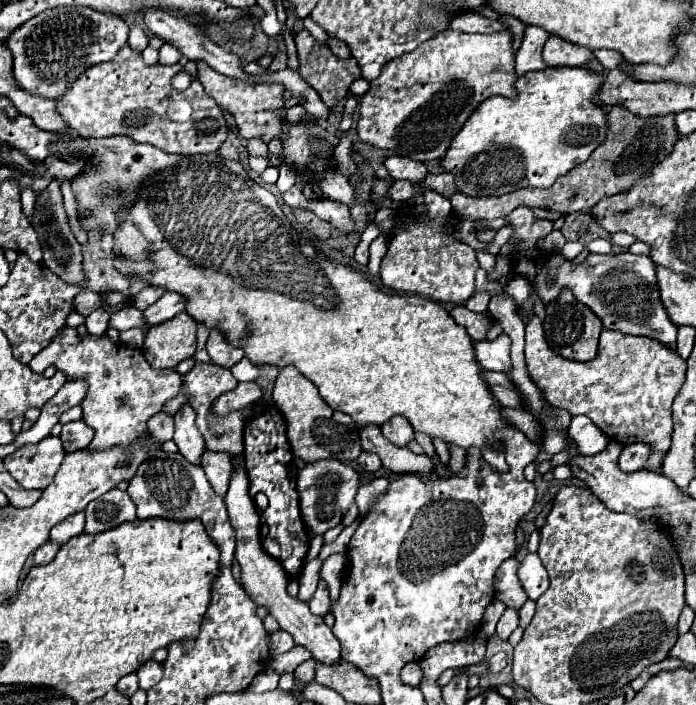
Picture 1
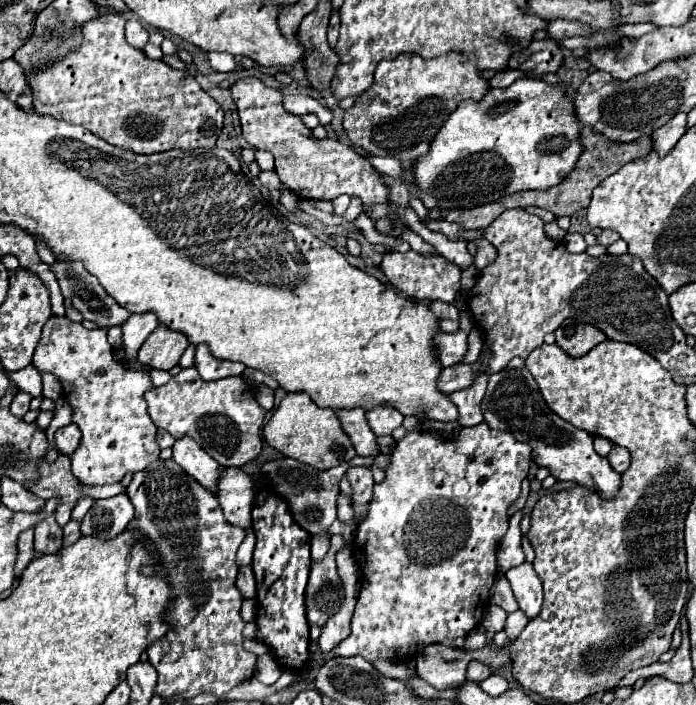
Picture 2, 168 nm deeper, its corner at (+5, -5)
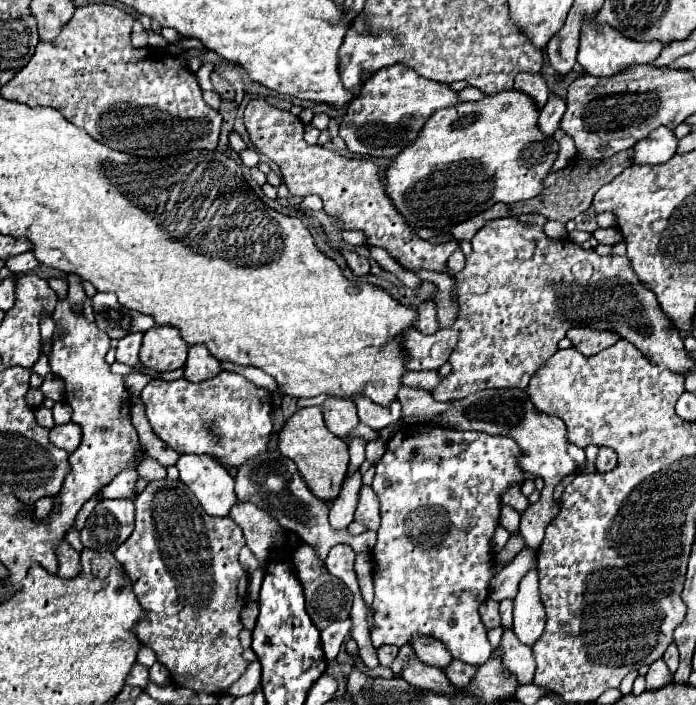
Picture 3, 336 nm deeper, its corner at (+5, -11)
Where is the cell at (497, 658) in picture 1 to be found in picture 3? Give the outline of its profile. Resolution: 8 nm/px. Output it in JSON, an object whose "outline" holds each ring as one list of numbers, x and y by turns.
{"outline":[[453,659,453,661,445,667,443,673,445,673,445,677,449,679,451,685,455,685,455,687,467,687,467,685,471,683,475,671,477,671,477,667,471,667,471,665,467,665,467,663,461,663,459,659]]}

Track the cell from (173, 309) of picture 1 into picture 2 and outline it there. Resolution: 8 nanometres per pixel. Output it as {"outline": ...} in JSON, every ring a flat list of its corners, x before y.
{"outline":[[151,311,135,313,123,323,123,343,127,347,127,361,133,361,137,357,141,343,149,337,149,333,157,325,159,325,159,321]]}

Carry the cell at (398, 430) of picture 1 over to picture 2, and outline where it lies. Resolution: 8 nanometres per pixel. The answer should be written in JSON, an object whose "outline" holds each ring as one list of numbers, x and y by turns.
{"outline":[[377,407,367,413,367,421,375,435,391,435,395,429,401,427,403,415,397,413,393,407]]}

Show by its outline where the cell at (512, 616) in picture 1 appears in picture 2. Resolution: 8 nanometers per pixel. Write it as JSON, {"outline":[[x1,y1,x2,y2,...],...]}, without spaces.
{"outline":[[491,605,491,607,489,607,489,611,487,611,487,615,485,615,483,623,481,623,481,625,485,627,485,631,487,631,487,639,489,639,489,641,493,639,495,633,503,631,505,619,507,619,507,613,505,613,505,611,501,611,497,605]]}

